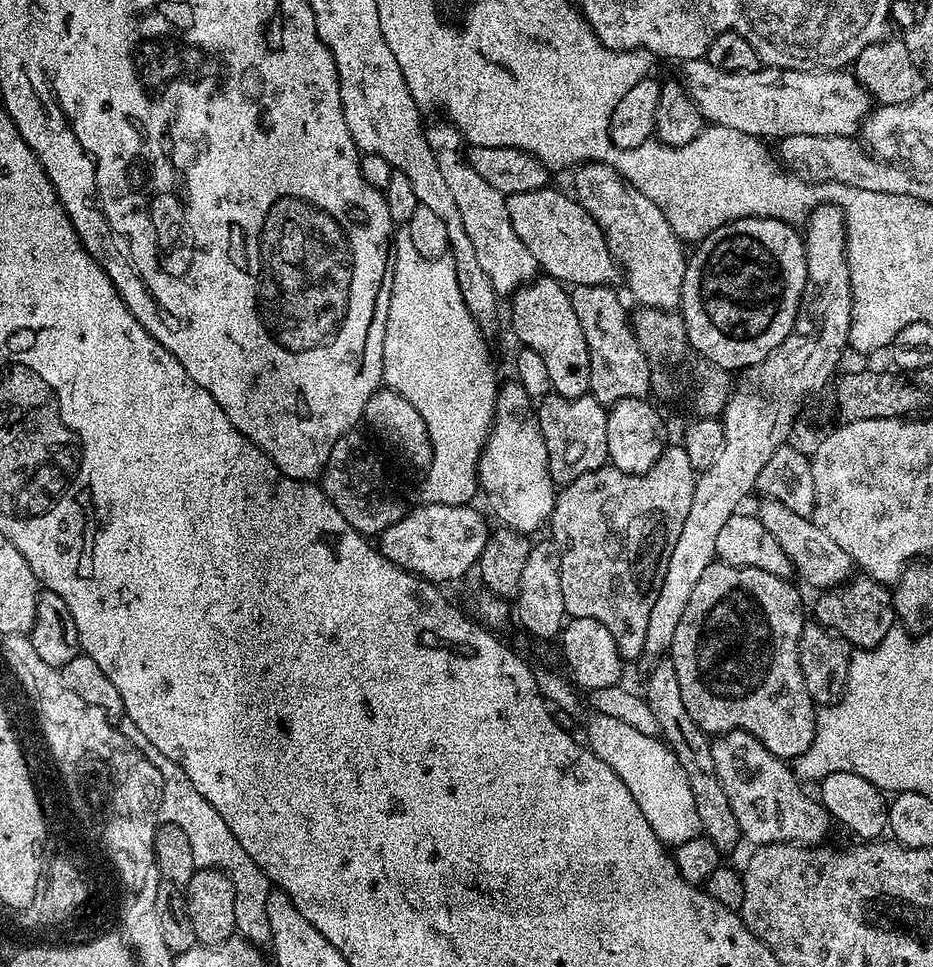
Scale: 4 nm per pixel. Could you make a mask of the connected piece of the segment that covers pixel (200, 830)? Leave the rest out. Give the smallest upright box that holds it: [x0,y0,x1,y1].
[118,718,274,946]

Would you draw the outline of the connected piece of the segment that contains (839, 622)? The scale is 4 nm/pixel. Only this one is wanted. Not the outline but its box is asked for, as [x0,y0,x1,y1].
[815,574,897,650]

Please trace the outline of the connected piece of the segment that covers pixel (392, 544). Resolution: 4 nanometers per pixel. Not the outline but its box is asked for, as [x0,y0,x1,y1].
[378,503,490,586]

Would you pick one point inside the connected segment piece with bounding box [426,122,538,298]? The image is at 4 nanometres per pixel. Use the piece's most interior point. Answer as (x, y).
(503, 256)

